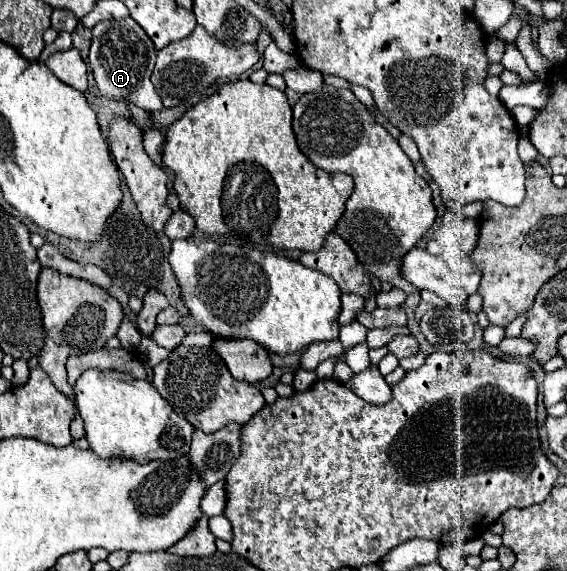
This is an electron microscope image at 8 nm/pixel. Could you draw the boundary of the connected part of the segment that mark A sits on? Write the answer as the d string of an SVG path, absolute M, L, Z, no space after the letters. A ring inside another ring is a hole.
M127 16L123 20L103 20L97 26L93 26L91 32L93 40L89 50L89 64L101 96L109 100L131 102L147 112L163 110L161 98L149 80L155 68L157 48L145 34L145 30L133 18Z

